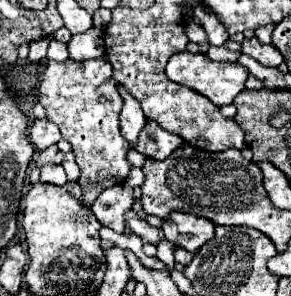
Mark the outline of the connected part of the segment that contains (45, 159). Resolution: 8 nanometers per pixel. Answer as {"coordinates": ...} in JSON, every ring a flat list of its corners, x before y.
{"coordinates":[[51,145,47,147,45,151,41,151,35,159,37,167,43,167,43,165,49,165,49,163,61,163,63,161,63,153,57,149,57,145]]}

